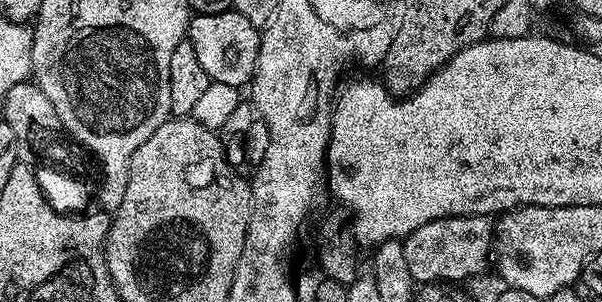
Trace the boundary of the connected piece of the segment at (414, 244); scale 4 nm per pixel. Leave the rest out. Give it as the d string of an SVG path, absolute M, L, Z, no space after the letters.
M452 216L419 226L419 230L415 230L403 240L411 278L418 285L428 286L434 282L457 282L453 280L465 280L468 276L479 275L488 264L490 267L494 235L495 224L488 216Z

